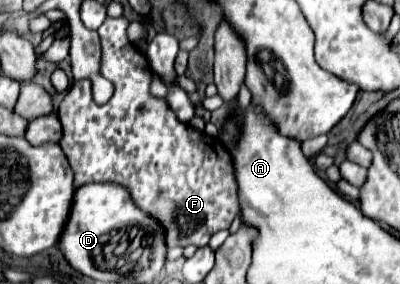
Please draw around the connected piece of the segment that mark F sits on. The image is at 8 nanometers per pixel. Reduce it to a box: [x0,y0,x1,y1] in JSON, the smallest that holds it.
[58,17,238,247]

